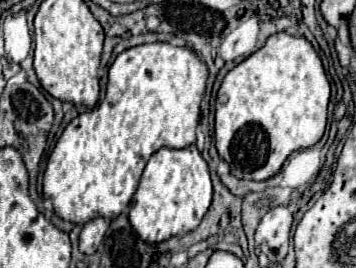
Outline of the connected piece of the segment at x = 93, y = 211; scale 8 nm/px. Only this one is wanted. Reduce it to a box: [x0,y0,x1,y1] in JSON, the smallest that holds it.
[43,42,207,226]

